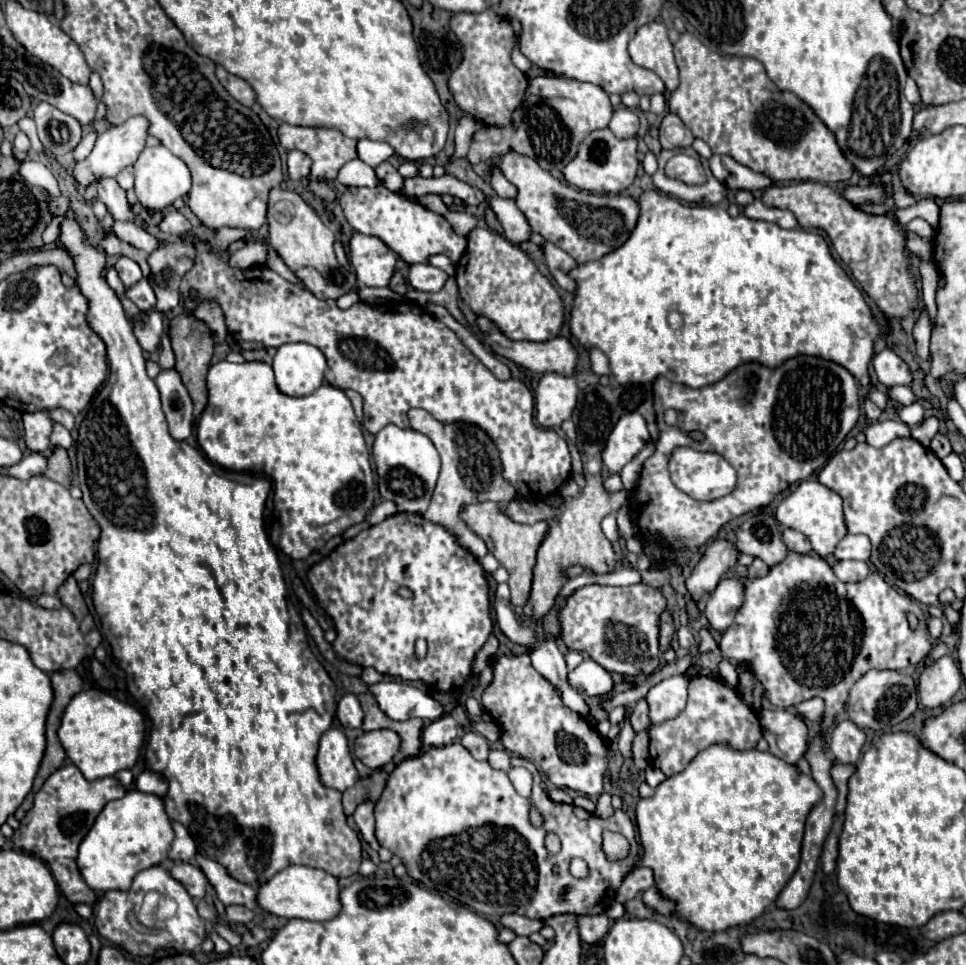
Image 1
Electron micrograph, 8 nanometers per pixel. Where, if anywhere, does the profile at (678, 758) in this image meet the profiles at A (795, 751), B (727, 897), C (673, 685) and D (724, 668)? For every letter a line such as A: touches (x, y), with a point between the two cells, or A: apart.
A: touches (760, 724)
B: touches (705, 749)
C: touches (681, 712)
D: touches (725, 682)

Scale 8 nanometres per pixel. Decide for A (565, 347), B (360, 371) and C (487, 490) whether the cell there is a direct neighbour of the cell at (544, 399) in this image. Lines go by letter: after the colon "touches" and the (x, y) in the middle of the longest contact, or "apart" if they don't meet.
A: touches (558, 373)
B: touches (534, 415)
C: apart

